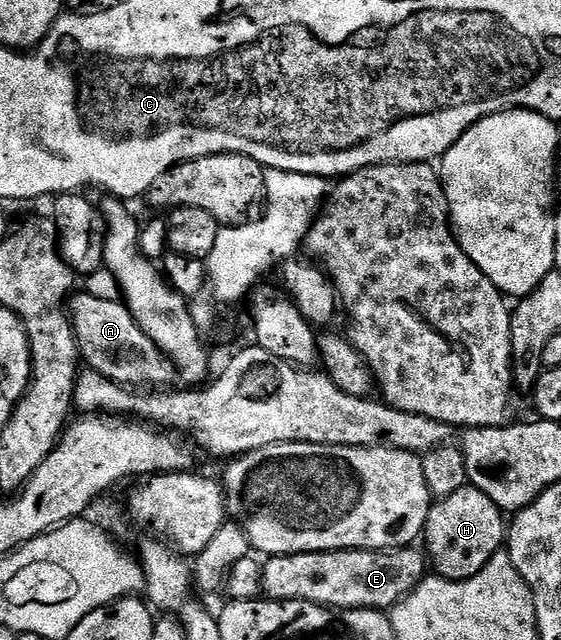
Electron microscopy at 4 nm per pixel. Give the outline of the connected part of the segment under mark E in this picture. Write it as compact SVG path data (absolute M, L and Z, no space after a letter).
M422 547L390 550L343 548L340 552L298 552L292 556L273 556L263 564L262 595L268 600L304 600L325 608L377 608L390 610L400 604L429 572L429 557Z

